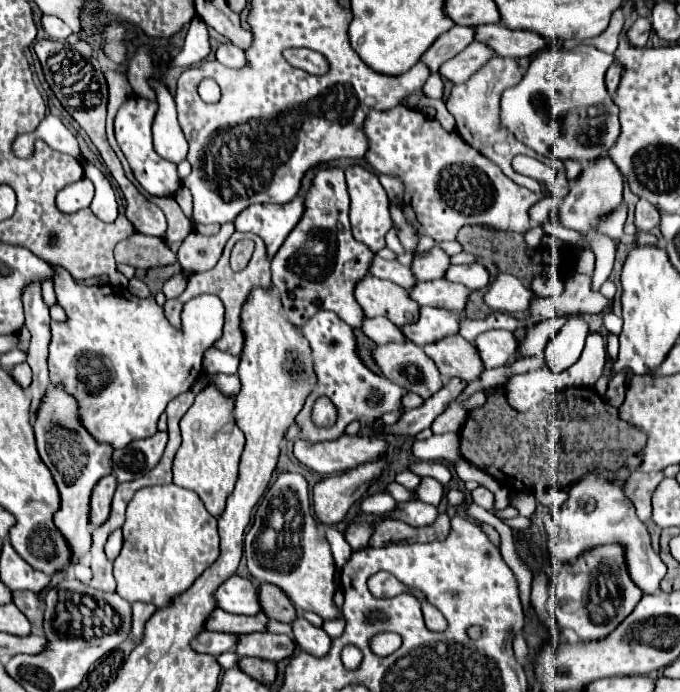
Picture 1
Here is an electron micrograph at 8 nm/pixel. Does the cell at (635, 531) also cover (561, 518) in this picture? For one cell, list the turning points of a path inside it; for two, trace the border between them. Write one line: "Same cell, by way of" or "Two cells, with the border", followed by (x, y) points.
Same cell, by way of (598, 530)

